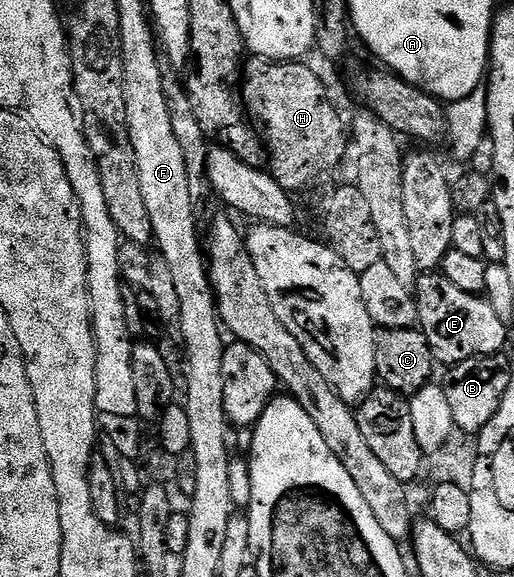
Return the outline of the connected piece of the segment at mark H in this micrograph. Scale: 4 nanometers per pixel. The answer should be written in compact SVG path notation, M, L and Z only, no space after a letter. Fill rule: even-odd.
M252 56L249 61L249 64L246 65L247 63L245 63L242 68L242 78L244 76L244 96L242 92L243 107L246 109L247 115L251 117L251 119L255 121L255 123L259 125L259 127L263 129L264 132L265 130L268 131L268 134L266 133L266 147L268 150L268 158L270 161L270 171L272 177L278 183L280 183L285 188L285 190L289 192L289 194L296 194L296 191L298 191L299 188L306 187L307 184L311 182L311 180L318 179L319 176L323 174L323 172L334 171L335 168L343 162L344 155L346 155L347 152L349 155L350 136L346 131L346 120L343 120L343 118L340 117L339 110L336 109L330 101L328 101L328 92L326 89L324 89L324 84L322 81L320 81L319 74L316 73L314 69L307 68L307 66L304 65L304 62L269 62L262 56Z

